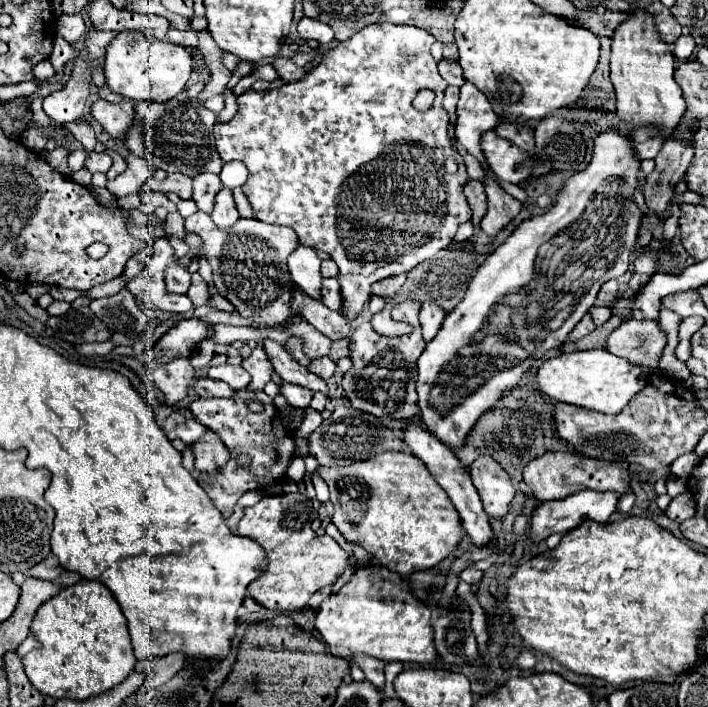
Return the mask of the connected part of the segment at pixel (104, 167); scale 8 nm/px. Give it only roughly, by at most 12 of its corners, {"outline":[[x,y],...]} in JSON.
{"outline":[[90,151],[86,167],[106,173],[112,159],[106,153]]}

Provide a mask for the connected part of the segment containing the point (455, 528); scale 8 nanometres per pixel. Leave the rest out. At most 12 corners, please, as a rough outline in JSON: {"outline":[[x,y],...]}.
{"outline":[[386,451],[318,467],[332,523],[390,571],[462,539],[426,465]]}

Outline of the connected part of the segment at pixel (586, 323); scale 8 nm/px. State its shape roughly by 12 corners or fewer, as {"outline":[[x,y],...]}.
{"outline":[[590,315],[572,329],[570,341],[578,341],[596,329]]}

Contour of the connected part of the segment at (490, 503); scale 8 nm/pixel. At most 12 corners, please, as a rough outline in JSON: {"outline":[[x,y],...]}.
{"outline":[[490,455],[470,465],[484,511],[502,519],[514,499],[508,473]]}

